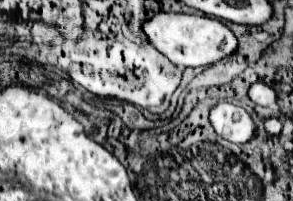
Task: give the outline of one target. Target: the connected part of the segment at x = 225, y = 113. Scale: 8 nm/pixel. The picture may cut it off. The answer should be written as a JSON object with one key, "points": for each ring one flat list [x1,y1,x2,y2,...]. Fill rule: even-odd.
{"points":[[218,102,210,110,210,122,222,138,236,144,250,142,256,134,252,116,242,106,236,106,230,102]]}

